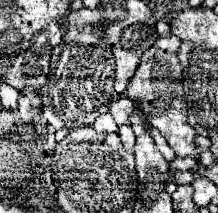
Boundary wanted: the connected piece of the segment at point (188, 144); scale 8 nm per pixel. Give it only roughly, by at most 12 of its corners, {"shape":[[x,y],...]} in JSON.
{"shape":[[159,37],[125,95],[177,157],[199,157],[179,39]]}

